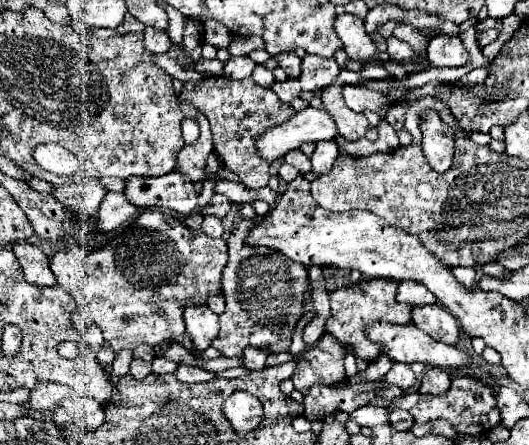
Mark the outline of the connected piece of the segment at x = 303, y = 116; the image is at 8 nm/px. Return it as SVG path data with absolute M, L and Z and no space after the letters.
M307 106L285 124L267 130L267 134L259 138L259 152L269 162L275 162L277 158L285 156L289 150L299 148L303 142L333 140L337 132L339 130L331 114L319 108Z

